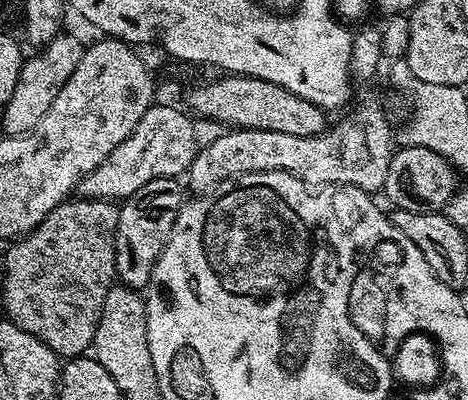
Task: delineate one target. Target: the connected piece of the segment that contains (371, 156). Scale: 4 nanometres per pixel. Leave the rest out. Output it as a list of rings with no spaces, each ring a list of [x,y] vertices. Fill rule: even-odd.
[[[376,101],[362,104],[350,117],[314,137],[295,137],[275,130],[228,129],[206,147],[199,148],[188,172],[195,192],[213,189],[225,179],[246,172],[287,171],[307,185],[359,187],[371,193],[385,188],[388,169],[396,152],[394,126]]]

